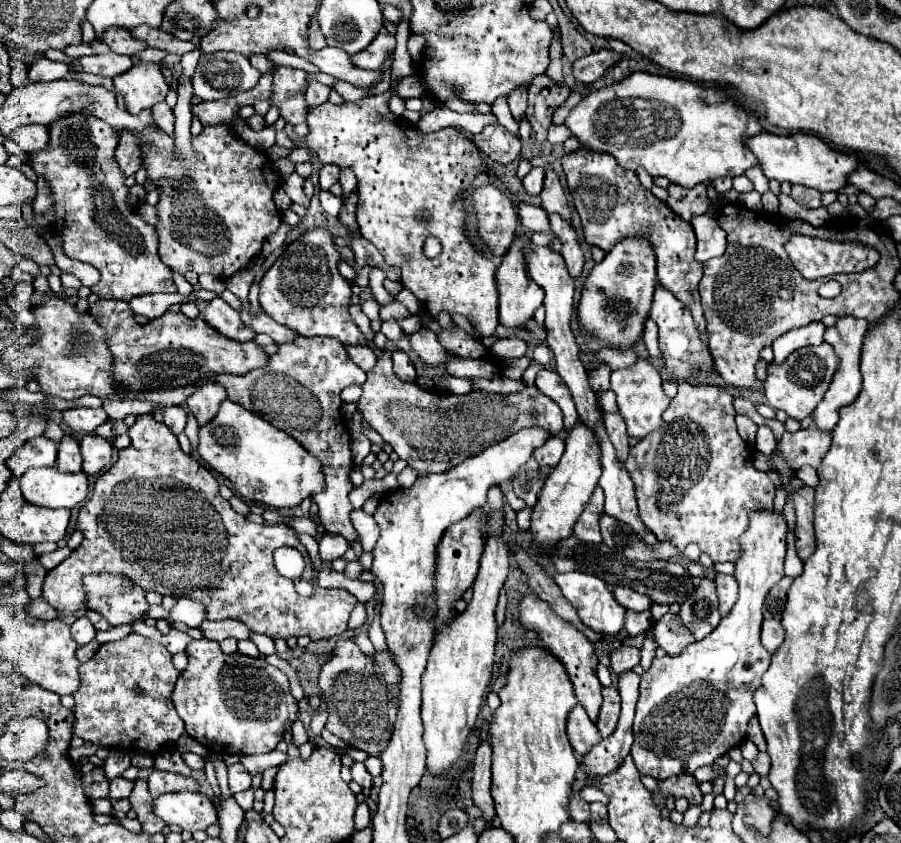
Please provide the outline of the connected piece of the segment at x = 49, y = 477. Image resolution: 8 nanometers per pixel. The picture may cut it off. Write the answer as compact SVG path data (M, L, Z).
M56 467L30 469L20 477L20 483L28 503L48 509L72 509L80 505L88 495L86 473L62 473Z

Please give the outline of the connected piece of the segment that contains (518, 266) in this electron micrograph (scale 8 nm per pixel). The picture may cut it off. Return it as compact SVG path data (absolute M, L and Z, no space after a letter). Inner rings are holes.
M526 235L518 237L512 243L512 247L502 257L502 263L500 263L498 271L496 271L496 277L498 277L498 293L500 293L500 307L498 307L500 325L512 327L512 329L524 327L534 317L534 311L544 301L544 289L540 285L536 285L532 281L532 277L526 273L526 263L524 263L524 257L522 257L522 241L526 241Z

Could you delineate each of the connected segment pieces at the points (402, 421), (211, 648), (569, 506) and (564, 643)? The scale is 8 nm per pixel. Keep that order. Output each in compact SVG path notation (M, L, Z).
M384 351L374 369L368 371L368 381L362 389L364 393L358 401L358 411L364 421L378 431L382 439L418 471L418 475L446 471L458 465L458 461L474 457L474 453L482 453L488 445L504 441L526 427L542 427L550 435L560 435L564 429L558 403L542 395L536 387L526 387L522 393L514 395L472 391L468 395L436 397L434 391L400 381L392 371L392 357L388 351Z
M206 637L192 639L186 655L188 667L180 673L172 693L172 703L186 723L186 733L212 753L246 755L274 751L298 715L286 673L268 665L262 657L226 655L218 641Z
M578 423L568 435L566 435L566 449L560 459L560 463L552 469L552 473L546 477L544 487L540 491L538 503L532 511L532 525L534 529L534 543L542 551L542 545L552 545L554 541L560 541L562 537L572 535L572 525L580 517L586 501L590 499L590 493L598 485L600 479L600 453L598 443L586 425Z
M522 597L520 603L516 605L518 613L520 613L520 621L526 629L538 633L540 641L542 641L542 647L548 649L564 667L566 667L566 673L574 685L574 693L576 693L576 699L578 703L590 713L590 719L596 721L598 717L598 709L600 709L600 703L602 703L602 685L596 677L596 665L598 665L598 659L596 659L596 653L594 653L594 645L592 641L572 623L564 621L562 617L556 615L556 611L542 599L538 597Z

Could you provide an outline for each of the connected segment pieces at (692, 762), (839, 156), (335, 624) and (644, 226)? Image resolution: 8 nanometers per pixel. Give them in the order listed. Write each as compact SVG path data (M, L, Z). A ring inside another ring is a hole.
M752 513L748 529L746 529L746 533L742 533L742 557L736 563L736 571L734 571L734 577L736 577L740 589L738 589L738 601L732 607L732 611L726 617L722 617L720 625L710 633L710 637L688 645L678 657L664 655L662 659L654 659L652 667L642 675L642 679L640 679L640 699L638 699L638 705L636 705L636 719L634 719L634 745L632 745L632 753L630 753L642 775L650 775L658 781L674 777L674 775L692 775L698 767L712 765L718 757L728 753L732 747L738 747L746 739L748 723L756 715L756 705L754 705L752 695L760 687L760 679L762 679L764 671L770 667L770 653L760 643L760 625L762 625L762 619L764 619L762 617L762 607L764 607L764 599L766 599L768 591L784 577L784 557L786 557L786 523L784 523L784 517L780 517L778 513Z
M758 133L748 139L748 149L756 155L758 165L762 167L768 179L788 181L792 185L814 187L820 193L838 191L846 185L846 177L856 169L858 159L854 155L844 155L840 151L830 149L820 137L810 133L796 135L774 135L774 133Z
M152 415L136 417L136 423L128 429L132 439L128 449L118 453L118 461L102 473L96 483L92 497L82 505L78 515L78 529L84 533L80 549L74 549L72 555L62 561L58 567L48 571L42 587L42 597L60 613L82 617L90 613L88 595L84 591L82 577L88 573L116 573L124 575L134 585L144 591L156 591L160 595L170 595L174 599L188 597L200 603L206 611L206 621L236 619L246 623L254 633L264 633L272 639L288 639L308 635L312 641L330 639L342 635L348 629L348 617L356 603L356 597L346 589L326 589L312 579L312 561L304 545L296 539L296 533L288 525L258 525L248 521L244 515L236 513L226 499L218 495L216 477L200 465L192 455L186 455L176 435L166 429L164 423L154 421ZM290 545L296 547L306 559L304 579L312 583L314 593L302 597L296 593L294 583L284 579L272 561L272 551Z
M578 149L564 155L562 169L584 227L586 243L608 253L622 239L646 237L656 253L658 285L668 289L678 301L684 303L684 307L692 309L692 305L700 301L698 283L702 279L702 265L694 259L696 237L692 225L674 215L674 211L650 191L642 189L636 173L620 169L614 157L608 153L590 153L588 149Z

